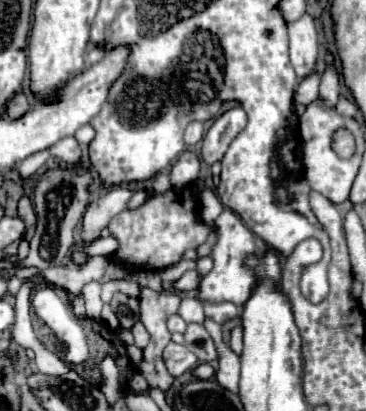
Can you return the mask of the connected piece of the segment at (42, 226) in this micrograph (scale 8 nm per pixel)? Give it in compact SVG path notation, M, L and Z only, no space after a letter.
M74 166L74 168L54 168L48 170L36 186L36 232L30 240L30 252L24 260L18 260L16 268L52 268L66 262L70 248L74 246L74 230L82 222L84 208L88 204L88 186L92 182L92 176L86 168Z

